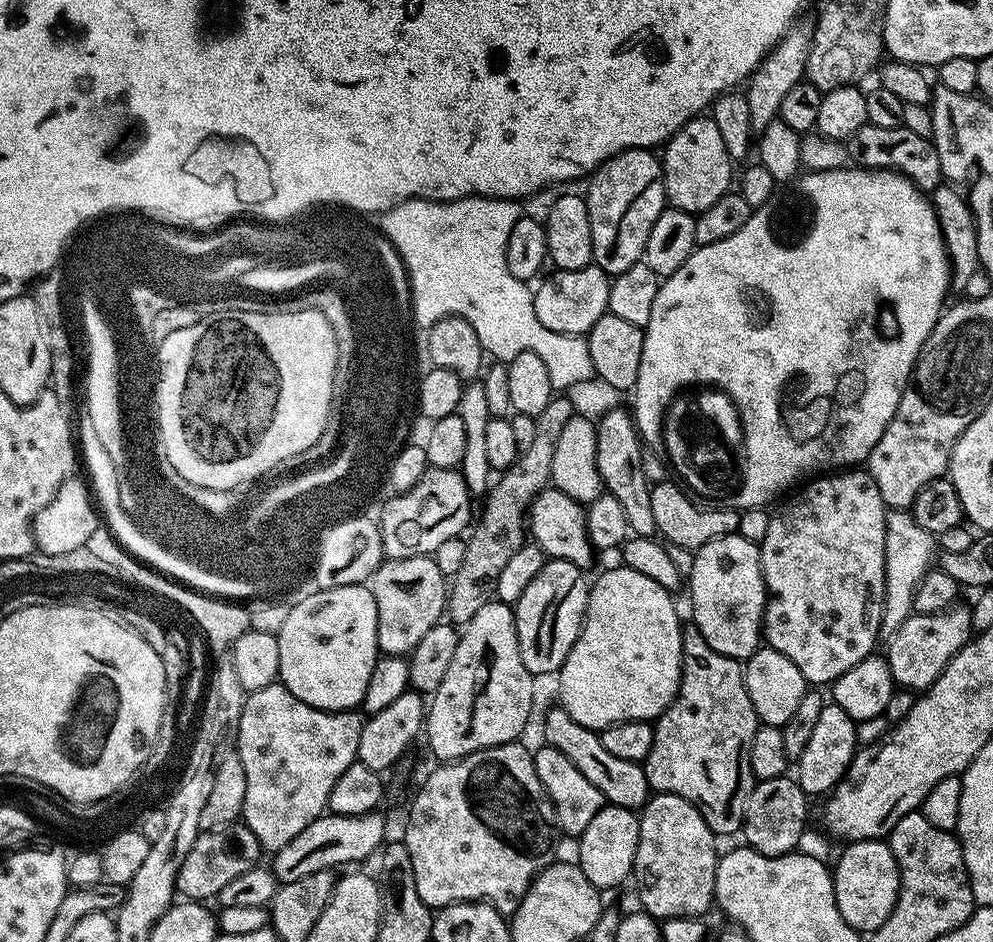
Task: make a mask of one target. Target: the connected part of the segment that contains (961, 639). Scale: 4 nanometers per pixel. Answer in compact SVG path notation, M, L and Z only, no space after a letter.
M960 607L944 608L941 612L930 614L917 612L904 619L902 626L887 637L886 659L890 674L901 689L923 690L930 687L942 670L946 670L950 658L954 658L954 654L958 654L958 650L972 639L972 609Z

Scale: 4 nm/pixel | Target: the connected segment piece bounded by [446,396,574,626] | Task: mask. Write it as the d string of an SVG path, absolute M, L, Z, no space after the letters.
M567 397L553 398L536 421L536 437L530 450L519 453L516 461L499 473L498 479L483 497L484 513L480 521L479 516L475 521L477 524L476 529L475 524L471 529L472 537L467 537L466 558L458 574L451 576L446 592L446 616L451 623L457 626L468 624L470 618L482 610L482 606L494 599L502 569L526 542L528 509L535 502L536 495L551 485L556 447L573 414L573 406Z

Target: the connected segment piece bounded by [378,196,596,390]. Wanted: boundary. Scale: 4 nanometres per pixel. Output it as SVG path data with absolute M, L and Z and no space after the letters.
M466 196L462 200L446 201L413 198L389 208L381 216L378 228L395 246L404 262L417 325L431 326L448 316L461 316L470 322L470 326L474 326L474 334L478 334L478 342L489 357L500 362L511 362L518 354L532 352L547 366L553 389L567 390L576 382L586 382L596 376L594 362L590 362L588 342L583 335L567 336L542 326L535 313L533 289L510 274L506 246L510 242L514 222L518 222L522 215L522 209L516 204L519 203L515 199L494 196Z

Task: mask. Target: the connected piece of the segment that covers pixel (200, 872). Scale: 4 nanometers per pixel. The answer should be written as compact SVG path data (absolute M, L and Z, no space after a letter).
M242 822L213 832L201 832L194 846L190 846L190 854L186 854L182 870L178 870L176 891L188 902L211 901L211 896L212 899L219 897L222 886L257 867L261 863L260 856L262 857L262 849L258 838Z

